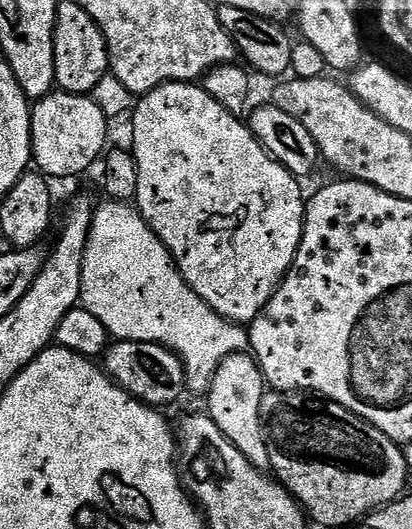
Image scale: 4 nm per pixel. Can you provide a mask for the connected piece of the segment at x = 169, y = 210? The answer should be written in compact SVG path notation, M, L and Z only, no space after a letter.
M163 83L149 94L142 96L135 107L135 116L131 119L130 150L137 161L137 193L133 203L143 220L153 229L153 233L164 245L175 261L175 267L184 281L191 286L193 293L201 297L223 319L240 325L251 324L279 288L287 270L293 265L299 242L303 236L303 212L305 194L299 188L300 180L285 169L270 153L259 144L259 139L251 132L250 126L240 116L229 113L201 85L195 83Z

